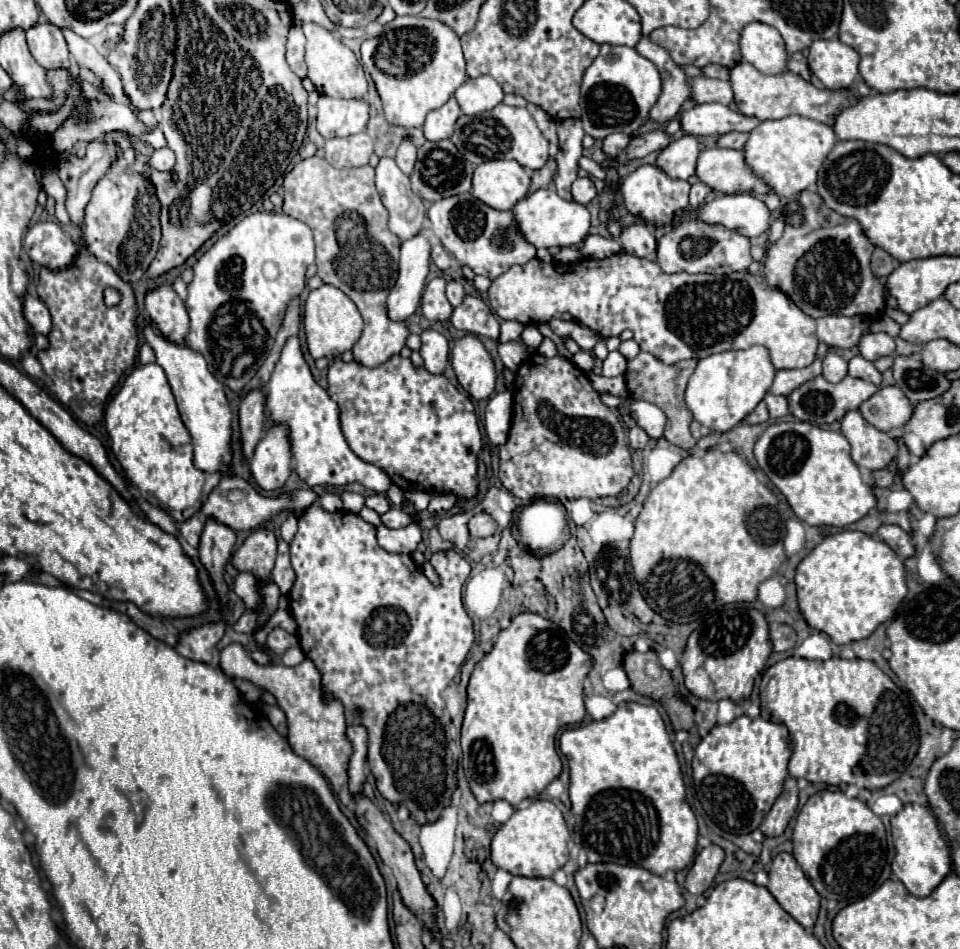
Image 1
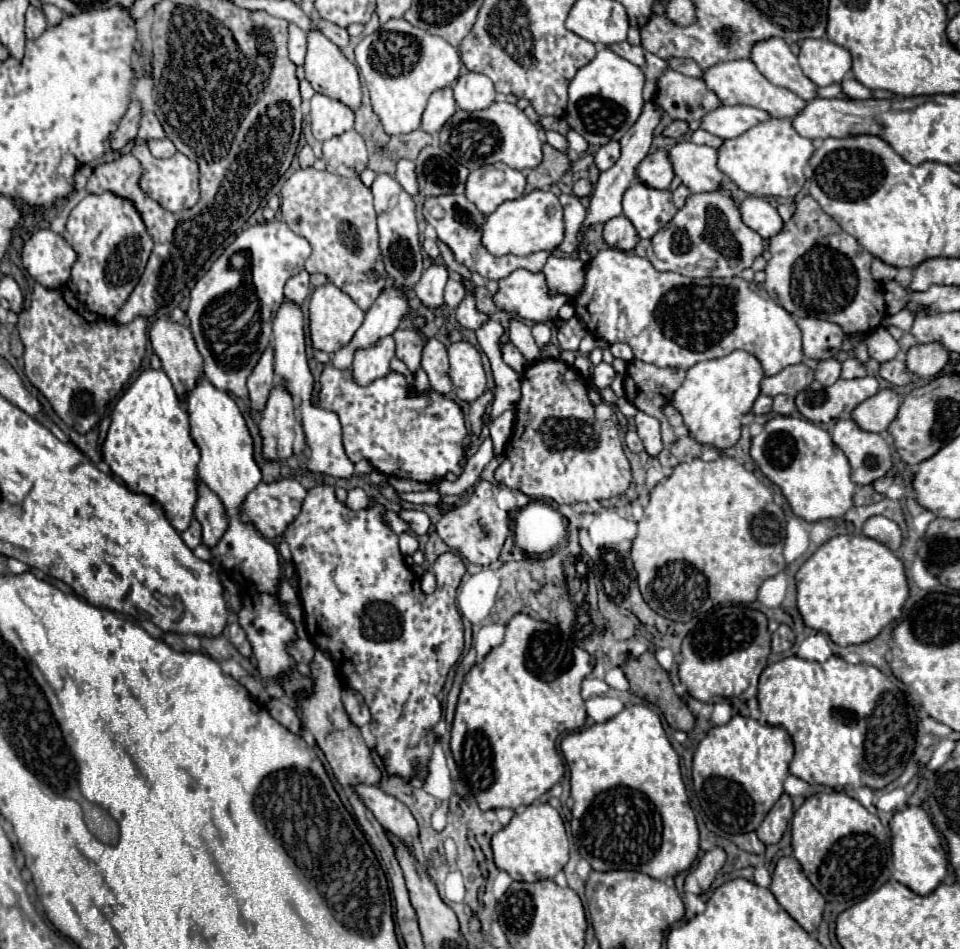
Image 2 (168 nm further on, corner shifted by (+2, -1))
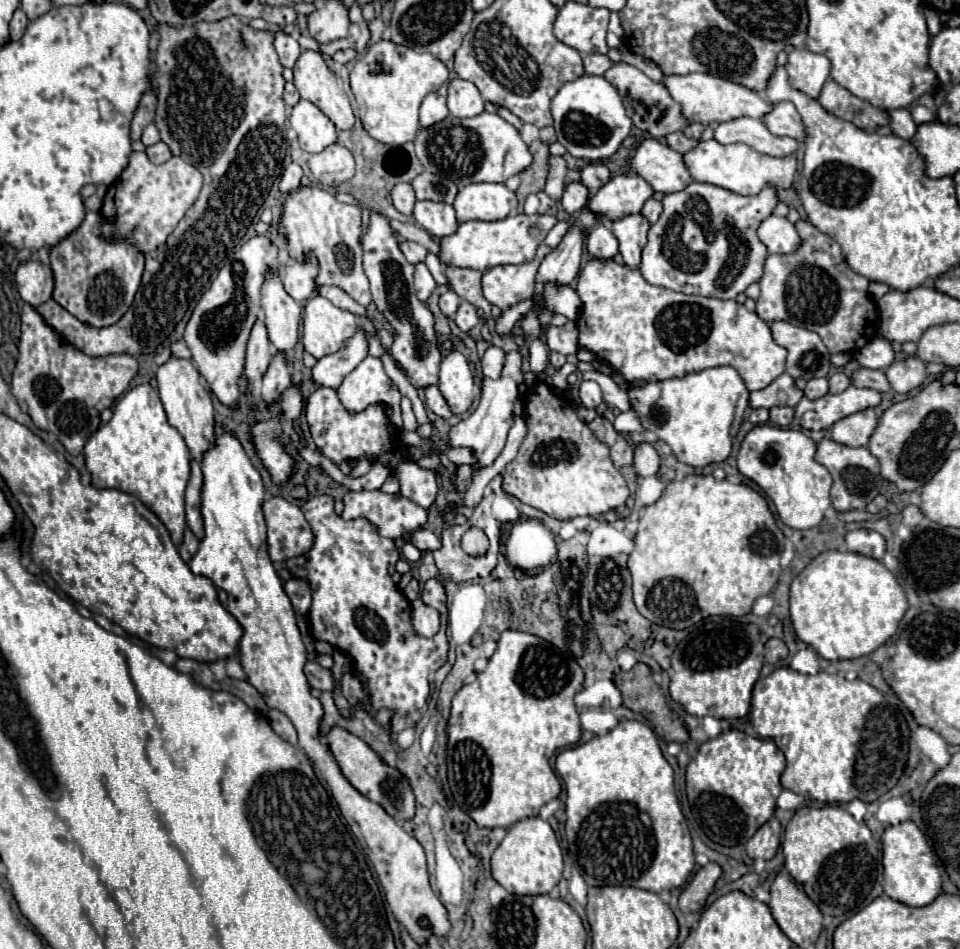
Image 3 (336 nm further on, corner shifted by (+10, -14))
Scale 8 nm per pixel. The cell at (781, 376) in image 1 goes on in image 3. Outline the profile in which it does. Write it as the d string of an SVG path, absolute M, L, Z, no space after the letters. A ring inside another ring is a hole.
M781 374L767 388L751 392L751 408L773 408L773 406L795 406L803 398L803 390L795 386L789 374Z

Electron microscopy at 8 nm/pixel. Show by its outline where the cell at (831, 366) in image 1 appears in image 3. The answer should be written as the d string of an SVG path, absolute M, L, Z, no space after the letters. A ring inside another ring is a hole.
M813 378L813 380L807 382L803 392L805 392L807 398L817 400L817 398L821 398L821 396L825 396L829 392L829 382L827 382L827 378Z

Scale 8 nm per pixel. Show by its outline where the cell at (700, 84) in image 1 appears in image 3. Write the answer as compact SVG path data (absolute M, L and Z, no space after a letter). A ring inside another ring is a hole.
M619 62L619 64L611 66L611 70L607 70L605 78L619 90L619 94L623 94L623 102L627 106L627 114L633 120L633 124L637 128L641 128L643 132L649 132L653 138L663 140L667 134L679 132L679 130L683 130L683 128L687 128L691 124L685 118L681 106L671 98L669 90L663 84L653 82L651 78L647 78L635 66L625 64L625 62Z

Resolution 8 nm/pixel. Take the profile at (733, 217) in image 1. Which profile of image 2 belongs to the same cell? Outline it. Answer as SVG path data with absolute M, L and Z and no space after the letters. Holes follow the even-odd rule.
M747 197L745 201L741 201L741 215L743 221L763 239L771 239L785 227L777 209L763 197Z

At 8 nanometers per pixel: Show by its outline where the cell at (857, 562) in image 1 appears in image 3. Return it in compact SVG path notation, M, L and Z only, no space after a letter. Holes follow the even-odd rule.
M827 550L791 584L791 622L797 636L813 646L825 660L867 656L885 644L899 628L907 598L897 578L875 558Z

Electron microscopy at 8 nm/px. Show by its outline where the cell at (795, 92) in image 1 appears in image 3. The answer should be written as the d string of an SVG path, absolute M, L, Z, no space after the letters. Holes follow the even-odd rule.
M687 74L687 76L667 76L667 82L663 82L669 90L669 94L683 106L683 114L687 114L687 118L691 118L691 122L701 122L701 124L711 124L711 122L727 122L733 118L741 118L741 116L749 116L749 118L763 118L771 112L771 104L759 96L757 92L719 78L719 76L711 76L711 74Z

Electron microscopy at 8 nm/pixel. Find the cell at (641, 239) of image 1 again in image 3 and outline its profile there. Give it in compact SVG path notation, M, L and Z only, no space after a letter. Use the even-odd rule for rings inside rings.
M597 224L595 228L589 230L587 250L593 258L607 260L607 258L613 258L615 254L619 254L619 242L609 228L605 228L603 224Z

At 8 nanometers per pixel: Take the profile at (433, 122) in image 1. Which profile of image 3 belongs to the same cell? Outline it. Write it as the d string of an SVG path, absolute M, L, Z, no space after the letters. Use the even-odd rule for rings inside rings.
M433 92L427 94L427 98L421 104L421 128L429 128L441 120L445 120L449 116L447 104L445 104L445 96Z

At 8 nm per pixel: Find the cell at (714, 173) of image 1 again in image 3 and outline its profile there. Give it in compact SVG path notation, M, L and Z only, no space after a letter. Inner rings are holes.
M655 138L639 144L631 158L631 172L643 176L655 192L663 194L681 192L693 182L683 156Z

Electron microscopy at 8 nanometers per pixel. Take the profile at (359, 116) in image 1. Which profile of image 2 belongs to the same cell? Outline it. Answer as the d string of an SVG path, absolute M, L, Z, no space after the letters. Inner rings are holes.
M315 93L309 103L311 131L317 141L327 141L353 129L353 111L347 105L321 93Z

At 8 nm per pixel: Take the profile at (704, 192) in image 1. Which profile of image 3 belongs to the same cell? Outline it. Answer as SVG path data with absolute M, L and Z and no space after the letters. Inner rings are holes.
M651 198L651 200L647 200L647 202L645 202L645 206L643 206L641 214L643 214L643 216L647 216L651 224L655 224L655 222L659 220L659 216L663 214L663 204L661 204L659 200Z

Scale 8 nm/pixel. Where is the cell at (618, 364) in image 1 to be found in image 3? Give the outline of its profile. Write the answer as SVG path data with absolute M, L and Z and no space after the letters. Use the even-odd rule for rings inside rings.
M583 380L579 386L579 398L585 408L597 408L603 402L603 394L601 394L599 384L591 382L591 380L589 382Z

